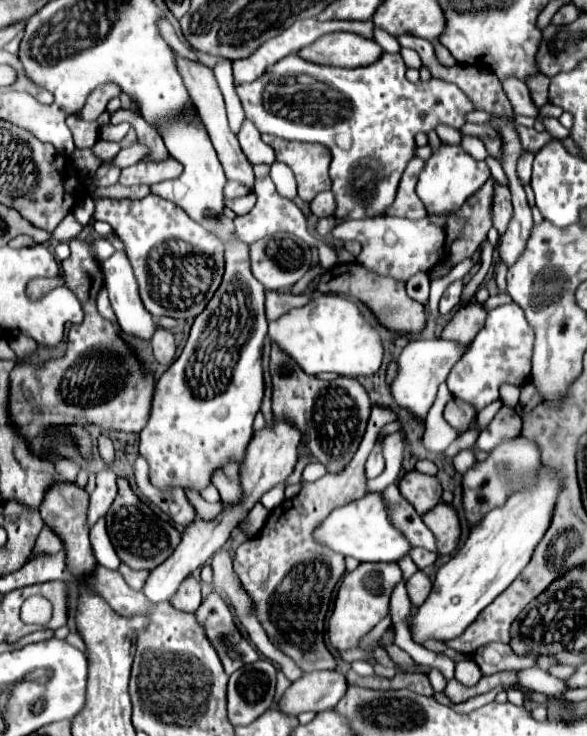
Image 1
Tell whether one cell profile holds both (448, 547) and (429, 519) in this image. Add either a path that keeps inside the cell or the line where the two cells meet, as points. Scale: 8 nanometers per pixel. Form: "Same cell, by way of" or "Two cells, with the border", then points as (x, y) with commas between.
Same cell, by way of (441, 536)

